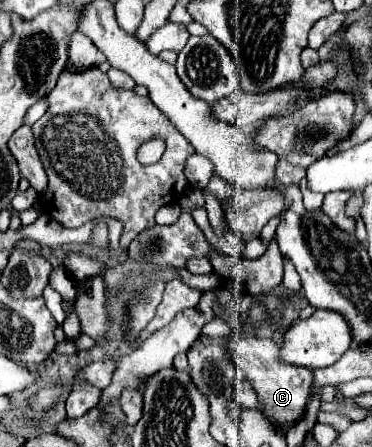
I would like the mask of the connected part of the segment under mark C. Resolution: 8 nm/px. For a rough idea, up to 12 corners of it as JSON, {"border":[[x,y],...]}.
{"border":[[263,336],[227,340],[227,356],[277,430],[305,416],[313,372],[279,366]]}

